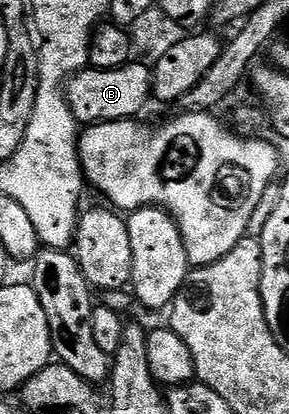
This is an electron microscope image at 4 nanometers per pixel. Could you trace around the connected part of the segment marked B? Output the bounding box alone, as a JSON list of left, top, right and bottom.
[67,63,151,126]

